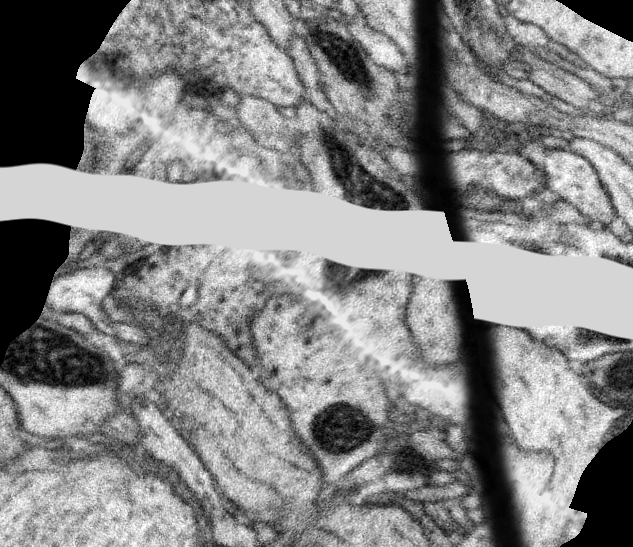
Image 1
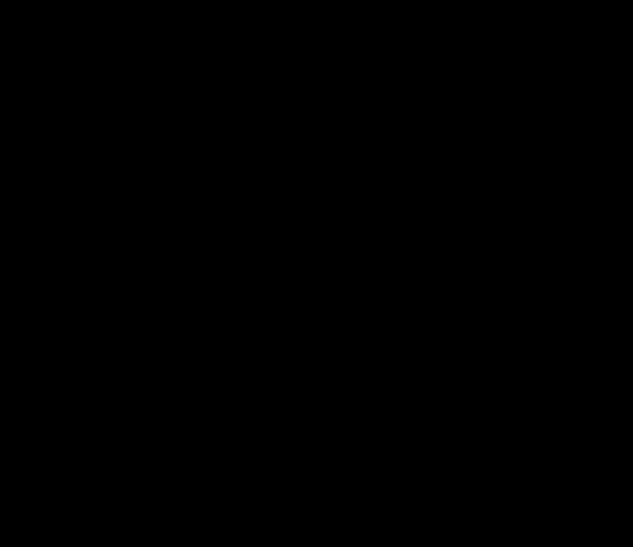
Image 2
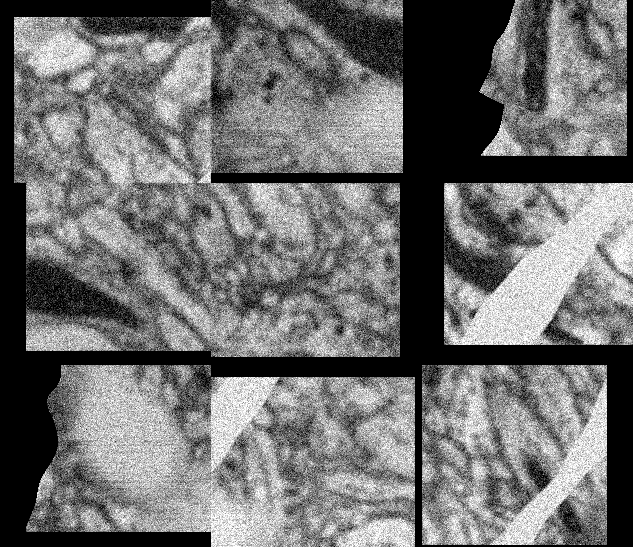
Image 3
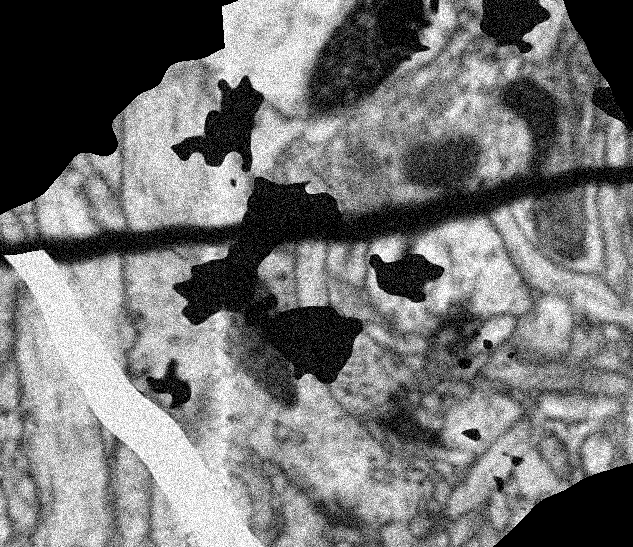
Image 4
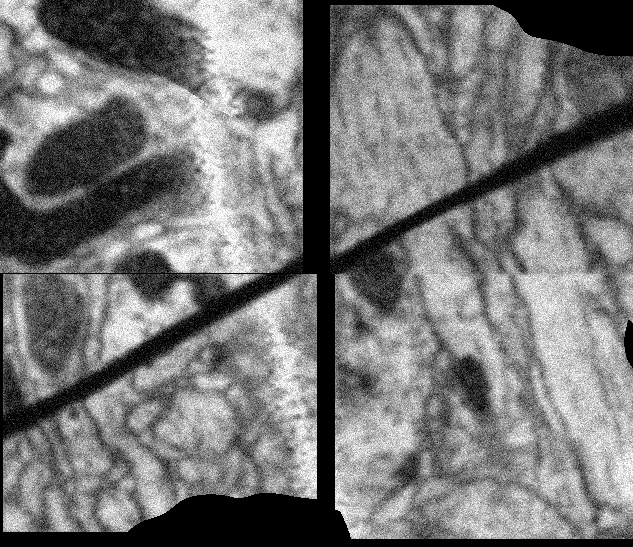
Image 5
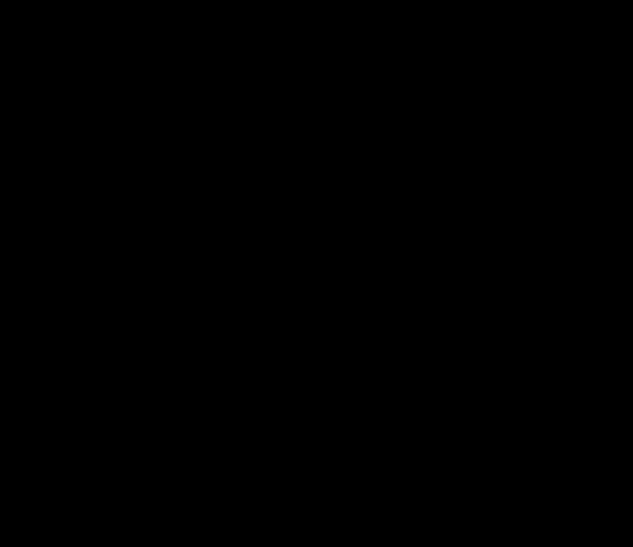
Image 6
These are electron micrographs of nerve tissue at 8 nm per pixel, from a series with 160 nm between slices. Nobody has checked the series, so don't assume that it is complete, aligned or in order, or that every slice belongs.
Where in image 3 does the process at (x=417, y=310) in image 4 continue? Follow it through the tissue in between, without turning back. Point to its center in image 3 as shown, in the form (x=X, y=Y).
(x=464, y=421)

